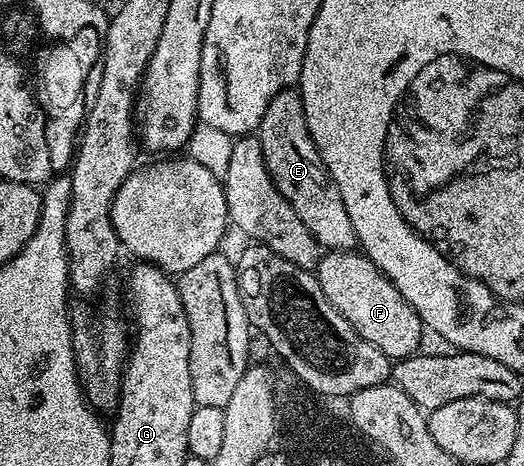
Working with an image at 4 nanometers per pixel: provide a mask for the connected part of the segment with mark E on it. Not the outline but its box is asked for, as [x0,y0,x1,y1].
[255,87,358,250]

